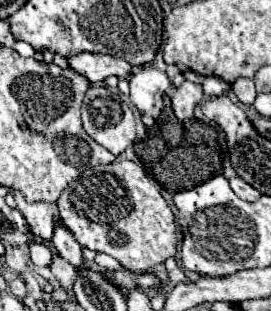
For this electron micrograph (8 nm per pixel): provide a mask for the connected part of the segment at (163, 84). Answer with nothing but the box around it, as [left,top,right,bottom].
[131,65,171,119]

